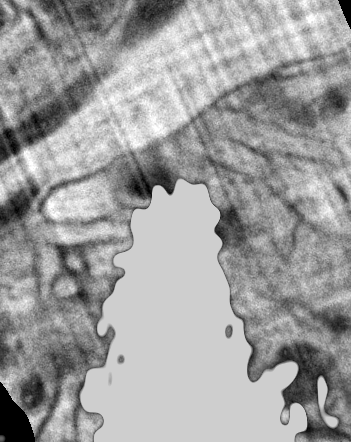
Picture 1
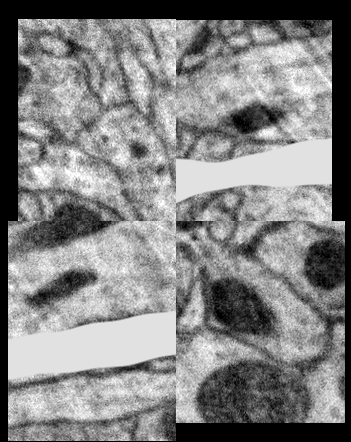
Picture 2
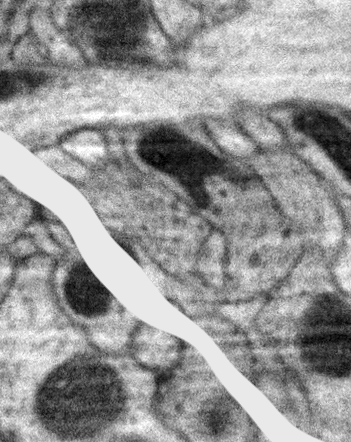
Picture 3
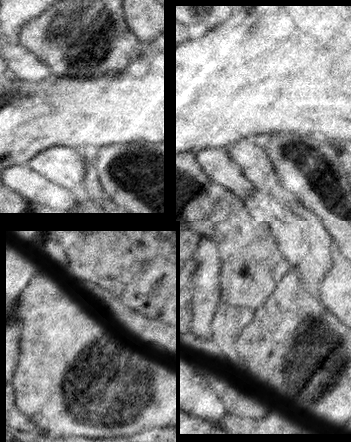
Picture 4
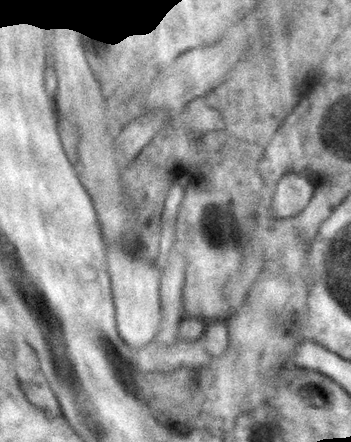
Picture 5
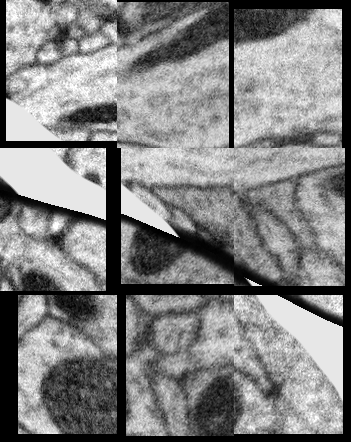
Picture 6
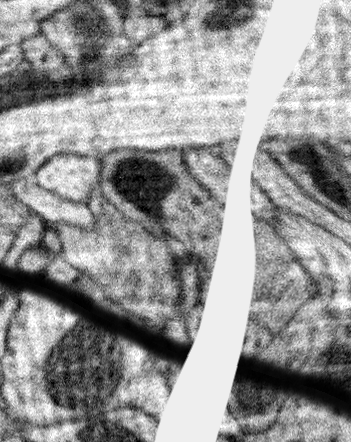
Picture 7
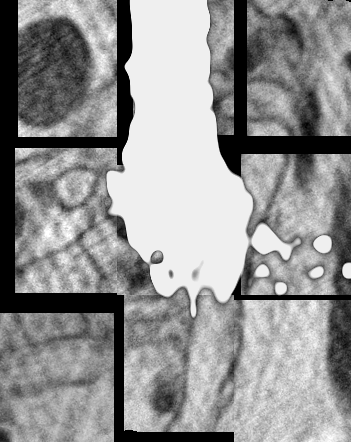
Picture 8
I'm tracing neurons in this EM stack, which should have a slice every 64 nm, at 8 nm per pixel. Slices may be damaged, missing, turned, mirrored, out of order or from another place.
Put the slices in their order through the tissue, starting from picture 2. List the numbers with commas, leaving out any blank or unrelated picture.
2, 6, 8, 5, 1, 7, 4, 3

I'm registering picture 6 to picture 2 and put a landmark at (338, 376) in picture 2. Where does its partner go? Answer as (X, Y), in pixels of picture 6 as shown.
(158, 381)

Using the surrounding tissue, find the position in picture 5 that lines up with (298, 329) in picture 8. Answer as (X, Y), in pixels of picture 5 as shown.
(18, 189)

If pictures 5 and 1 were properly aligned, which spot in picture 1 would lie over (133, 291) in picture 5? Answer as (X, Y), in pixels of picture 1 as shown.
(98, 194)

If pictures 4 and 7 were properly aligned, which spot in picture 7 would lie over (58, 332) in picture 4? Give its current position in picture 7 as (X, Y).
(44, 318)

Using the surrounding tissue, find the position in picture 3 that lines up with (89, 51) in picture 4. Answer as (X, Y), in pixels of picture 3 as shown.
(120, 35)

